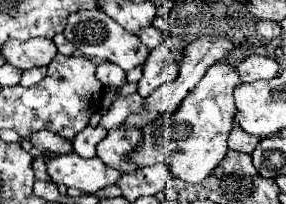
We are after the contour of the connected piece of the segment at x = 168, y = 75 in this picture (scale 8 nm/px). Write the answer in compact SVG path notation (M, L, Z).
M170 36L162 46L150 52L146 64L144 64L144 76L138 82L138 94L140 96L150 96L156 88L162 84L174 80L178 76L178 66L174 62L174 56L178 52L184 52L184 40L186 38L176 38Z

